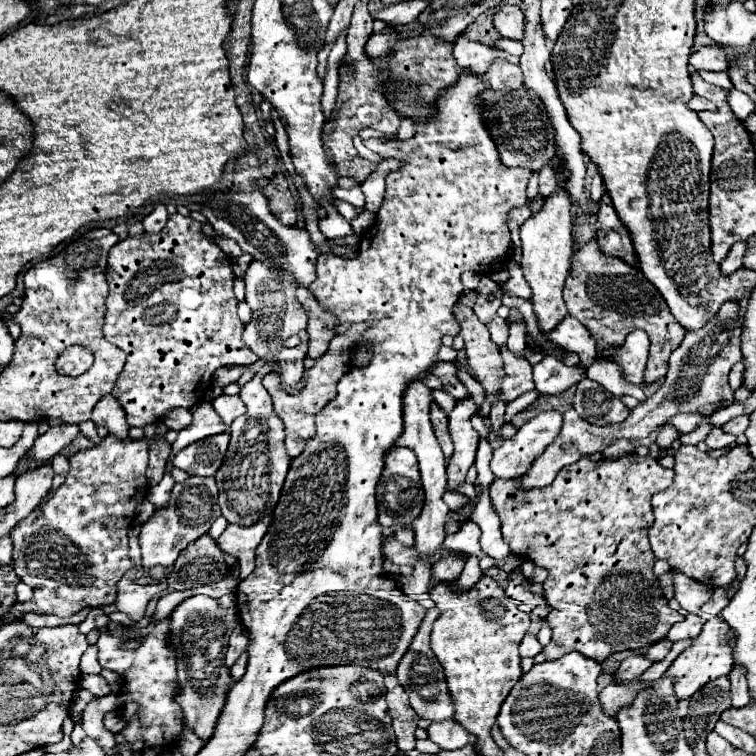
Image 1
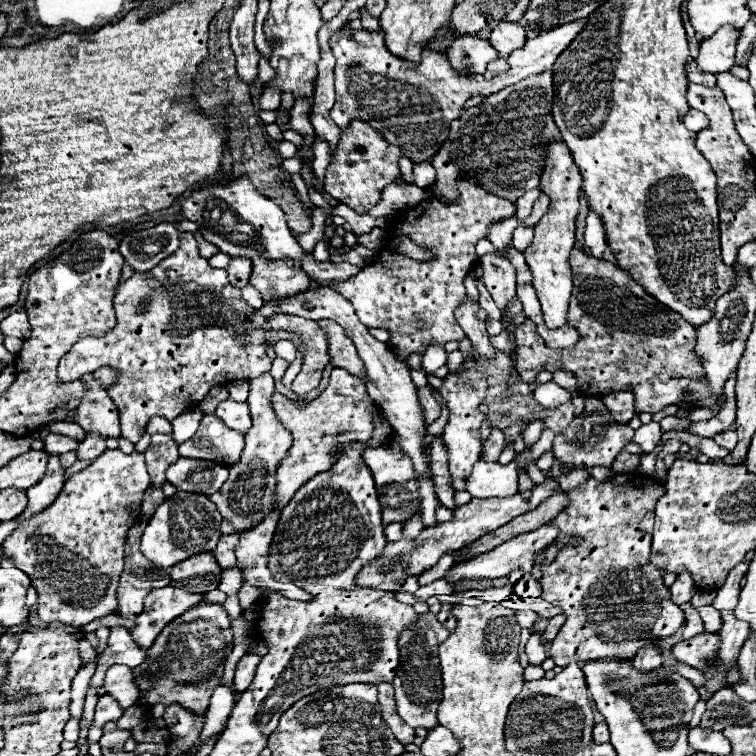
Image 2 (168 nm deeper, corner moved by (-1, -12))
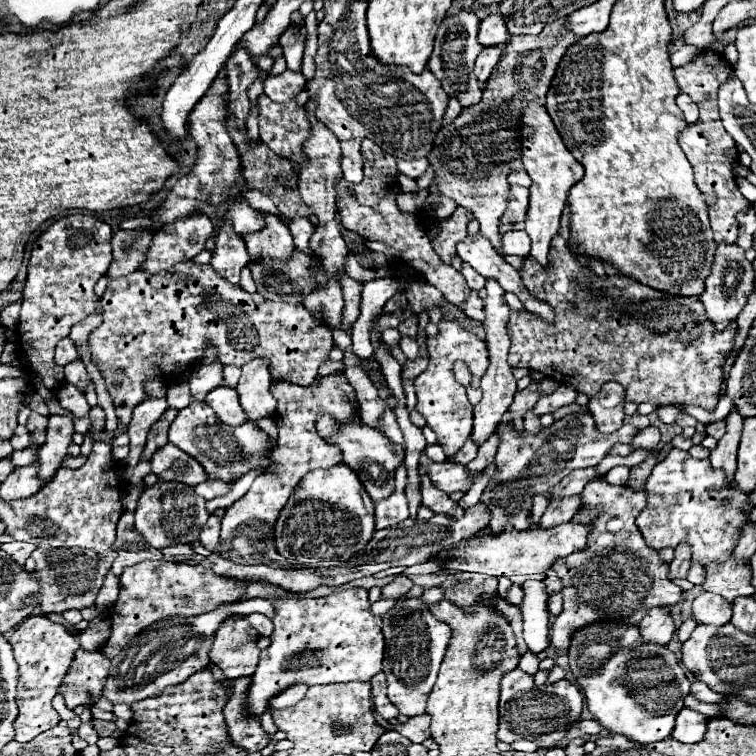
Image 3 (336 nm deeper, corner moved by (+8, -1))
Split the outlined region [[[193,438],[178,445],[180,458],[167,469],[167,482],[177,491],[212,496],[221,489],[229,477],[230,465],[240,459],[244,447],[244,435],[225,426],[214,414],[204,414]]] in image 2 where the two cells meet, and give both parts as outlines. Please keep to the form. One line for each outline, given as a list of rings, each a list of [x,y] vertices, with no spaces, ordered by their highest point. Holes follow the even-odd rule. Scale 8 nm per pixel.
[[[204,414],[193,438],[178,445],[180,457],[205,459],[224,465],[232,465],[240,459],[244,447],[244,435],[225,426],[214,414]]]
[[[180,457],[167,469],[167,482],[177,491],[212,496],[229,477],[230,467],[205,459]]]

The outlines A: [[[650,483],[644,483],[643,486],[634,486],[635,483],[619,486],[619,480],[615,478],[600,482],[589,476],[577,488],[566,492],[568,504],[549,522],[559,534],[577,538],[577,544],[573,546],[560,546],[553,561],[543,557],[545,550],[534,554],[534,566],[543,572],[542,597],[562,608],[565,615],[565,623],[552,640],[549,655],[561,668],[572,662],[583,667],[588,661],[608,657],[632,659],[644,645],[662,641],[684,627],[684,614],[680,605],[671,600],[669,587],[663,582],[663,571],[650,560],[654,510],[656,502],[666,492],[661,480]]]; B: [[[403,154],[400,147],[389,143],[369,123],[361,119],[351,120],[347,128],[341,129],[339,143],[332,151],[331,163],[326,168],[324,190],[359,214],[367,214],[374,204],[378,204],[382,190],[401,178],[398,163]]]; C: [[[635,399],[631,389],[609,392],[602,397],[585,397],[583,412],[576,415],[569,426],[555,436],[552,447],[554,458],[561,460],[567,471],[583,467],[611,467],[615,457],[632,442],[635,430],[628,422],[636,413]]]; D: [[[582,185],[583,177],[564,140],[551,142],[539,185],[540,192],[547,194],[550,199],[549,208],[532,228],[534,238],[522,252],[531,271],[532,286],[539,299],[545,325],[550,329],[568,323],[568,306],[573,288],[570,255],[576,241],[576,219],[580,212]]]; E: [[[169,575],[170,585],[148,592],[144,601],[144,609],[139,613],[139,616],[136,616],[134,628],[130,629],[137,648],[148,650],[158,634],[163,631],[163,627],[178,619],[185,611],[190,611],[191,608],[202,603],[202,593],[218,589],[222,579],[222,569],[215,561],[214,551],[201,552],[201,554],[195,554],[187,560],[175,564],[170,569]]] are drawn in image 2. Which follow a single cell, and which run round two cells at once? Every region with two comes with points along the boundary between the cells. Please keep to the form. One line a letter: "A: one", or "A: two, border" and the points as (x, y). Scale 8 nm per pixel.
A: one
B: one
C: two, border (602, 397), (601, 399), (612, 418), (616, 422), (627, 424)
D: one
E: two, border (170, 585), (176, 585), (191, 592), (201, 593)

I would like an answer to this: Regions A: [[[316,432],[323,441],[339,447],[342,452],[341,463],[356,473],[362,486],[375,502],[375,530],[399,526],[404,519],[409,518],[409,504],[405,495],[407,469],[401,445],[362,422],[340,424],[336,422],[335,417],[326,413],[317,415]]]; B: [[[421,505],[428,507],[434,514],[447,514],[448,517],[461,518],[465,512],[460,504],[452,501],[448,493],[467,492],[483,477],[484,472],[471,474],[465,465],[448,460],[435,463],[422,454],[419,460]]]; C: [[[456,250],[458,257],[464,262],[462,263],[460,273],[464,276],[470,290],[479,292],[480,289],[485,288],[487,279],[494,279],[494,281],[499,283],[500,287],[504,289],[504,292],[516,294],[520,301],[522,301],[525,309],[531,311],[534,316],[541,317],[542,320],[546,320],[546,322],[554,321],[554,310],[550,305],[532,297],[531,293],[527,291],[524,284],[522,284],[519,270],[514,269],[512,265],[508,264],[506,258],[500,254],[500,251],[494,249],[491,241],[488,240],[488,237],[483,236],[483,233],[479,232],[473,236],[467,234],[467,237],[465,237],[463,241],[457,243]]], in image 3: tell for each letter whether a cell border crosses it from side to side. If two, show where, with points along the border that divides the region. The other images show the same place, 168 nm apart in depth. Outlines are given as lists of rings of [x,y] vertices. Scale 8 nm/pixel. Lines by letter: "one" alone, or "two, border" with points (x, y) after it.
A: two, border (402, 459), (394, 472), (393, 491), (375, 503)
B: two, border (421, 475), (424, 474), (447, 494)
C: two, border (464, 262), (468, 263), (486, 279)

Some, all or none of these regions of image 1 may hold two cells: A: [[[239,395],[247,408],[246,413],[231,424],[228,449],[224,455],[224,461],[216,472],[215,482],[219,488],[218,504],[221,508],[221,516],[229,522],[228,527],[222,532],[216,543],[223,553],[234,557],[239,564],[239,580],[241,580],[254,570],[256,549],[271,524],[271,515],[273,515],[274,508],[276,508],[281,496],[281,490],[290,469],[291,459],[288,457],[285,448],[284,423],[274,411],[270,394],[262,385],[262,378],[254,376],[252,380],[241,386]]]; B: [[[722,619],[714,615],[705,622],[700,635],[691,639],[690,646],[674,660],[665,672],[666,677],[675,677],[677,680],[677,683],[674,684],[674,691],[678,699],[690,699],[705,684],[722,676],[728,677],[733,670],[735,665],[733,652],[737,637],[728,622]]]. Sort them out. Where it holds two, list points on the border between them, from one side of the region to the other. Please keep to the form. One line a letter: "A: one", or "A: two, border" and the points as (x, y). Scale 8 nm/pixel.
A: two, border (270, 515), (264, 515), (250, 524), (229, 524)
B: one

